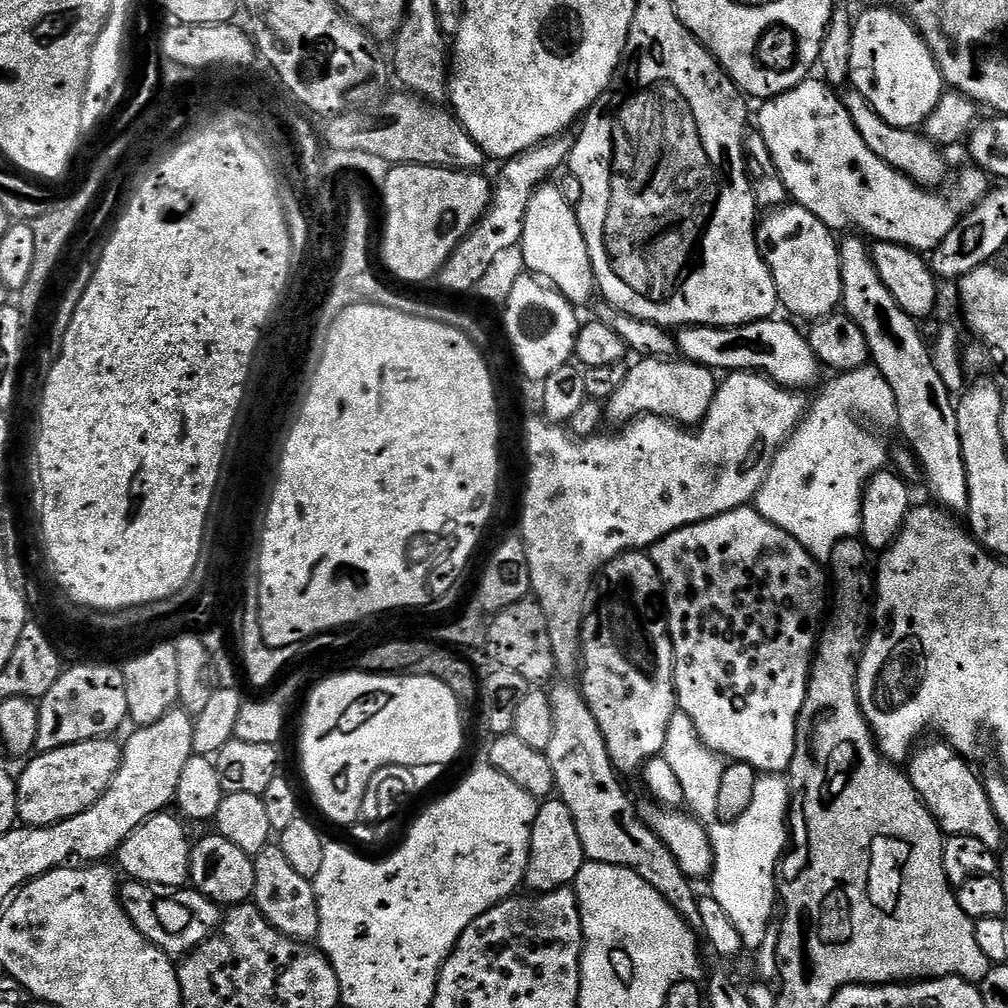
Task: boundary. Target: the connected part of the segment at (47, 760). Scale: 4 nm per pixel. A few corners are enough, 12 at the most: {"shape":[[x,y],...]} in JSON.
{"shape":[[115,739],[33,755],[16,780],[21,825],[48,828],[102,798]]}

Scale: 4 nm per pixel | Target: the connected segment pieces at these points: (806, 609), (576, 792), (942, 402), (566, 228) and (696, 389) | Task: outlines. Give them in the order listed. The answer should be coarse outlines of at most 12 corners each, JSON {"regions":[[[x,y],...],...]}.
{"regions":[[[755,507],[679,528],[679,711],[784,774],[830,600]],[[571,679],[547,753],[585,857],[638,874],[699,930],[698,892],[644,825]],[[863,239],[839,241],[843,311],[890,382],[941,509],[968,511],[953,393]],[[530,198],[518,252],[572,305],[597,295],[576,209]],[[640,358],[606,402],[623,426],[645,414],[698,426],[718,387],[713,369]]]}

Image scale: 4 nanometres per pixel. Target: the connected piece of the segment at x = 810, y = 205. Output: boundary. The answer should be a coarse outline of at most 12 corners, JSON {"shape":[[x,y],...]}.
{"shape":[[804,80],[754,124],[789,197],[827,228],[928,254],[990,191],[947,200],[862,142]]}

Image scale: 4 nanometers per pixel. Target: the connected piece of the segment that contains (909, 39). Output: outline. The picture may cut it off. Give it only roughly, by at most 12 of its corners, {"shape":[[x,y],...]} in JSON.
{"shape":[[903,12],[855,17],[850,84],[919,129],[946,85]]}

